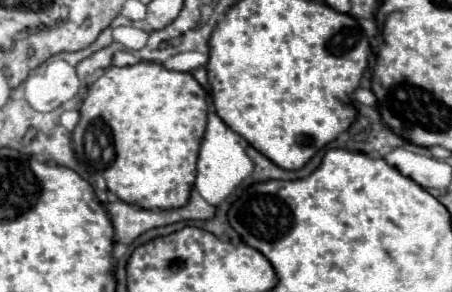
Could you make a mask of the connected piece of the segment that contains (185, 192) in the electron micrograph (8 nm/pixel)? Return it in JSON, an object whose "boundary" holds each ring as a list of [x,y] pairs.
{"boundary":[[[158,62],[134,66],[110,66],[88,88],[80,106],[80,120],[72,130],[76,158],[88,160],[92,170],[106,180],[106,188],[126,204],[140,208],[180,208],[188,202],[194,186],[198,146],[206,128],[208,100],[204,88],[186,72],[172,72]]]}

